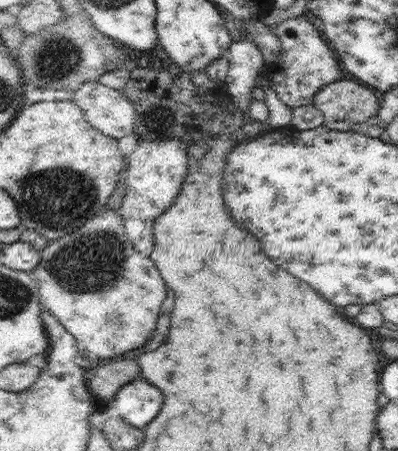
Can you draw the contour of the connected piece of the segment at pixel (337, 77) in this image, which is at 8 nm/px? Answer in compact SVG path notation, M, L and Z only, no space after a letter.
M308 16L290 19L275 29L276 34L282 37L283 49L274 68L270 69L271 84L279 97L292 108L314 104L317 94L326 85L342 81L349 77L336 53L323 32L316 28L314 20Z

